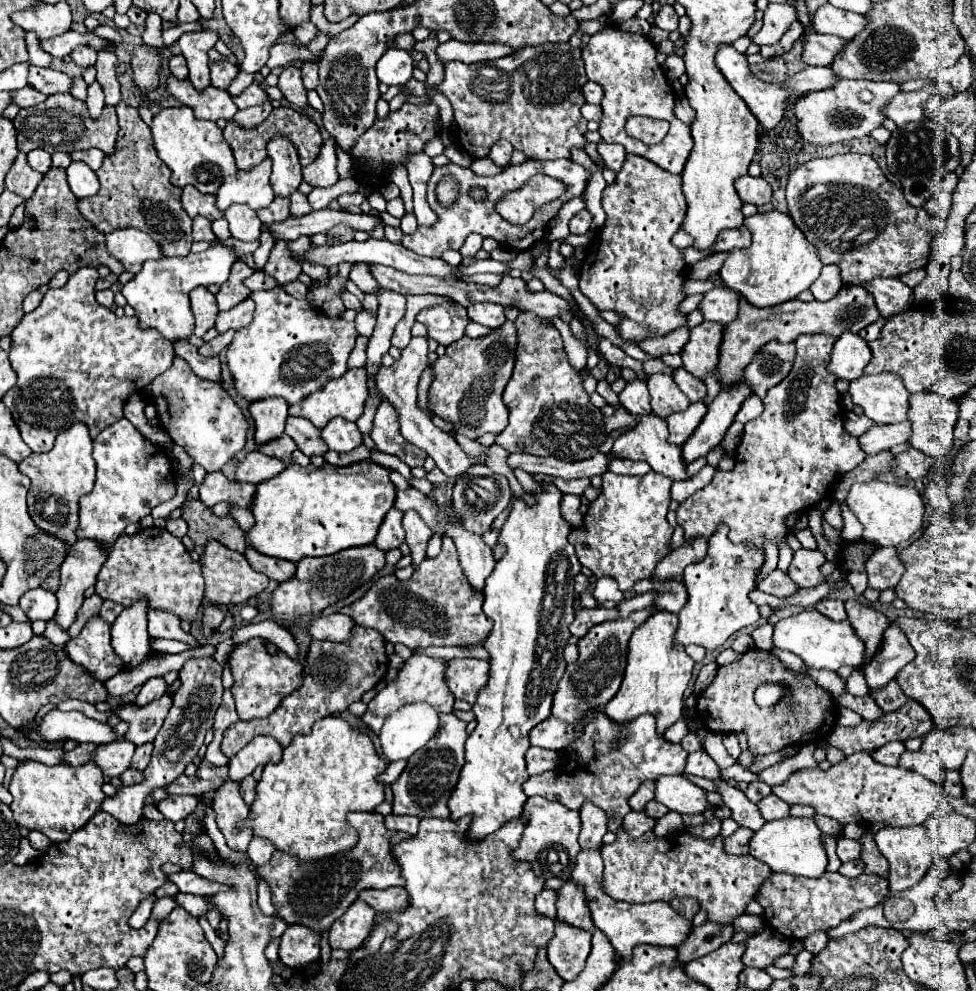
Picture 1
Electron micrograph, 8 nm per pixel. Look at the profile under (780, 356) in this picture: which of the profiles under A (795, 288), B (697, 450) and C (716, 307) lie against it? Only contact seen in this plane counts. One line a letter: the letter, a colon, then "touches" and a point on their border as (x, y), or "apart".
A: apart
B: touches (749, 386)
C: apart

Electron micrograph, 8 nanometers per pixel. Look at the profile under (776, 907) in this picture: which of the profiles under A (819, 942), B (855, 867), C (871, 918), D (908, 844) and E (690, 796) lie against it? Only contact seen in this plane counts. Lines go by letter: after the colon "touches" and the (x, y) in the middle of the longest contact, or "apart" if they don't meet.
A: touches (815, 932)
B: touches (849, 877)
C: touches (852, 916)
D: touches (888, 886)
E: apart

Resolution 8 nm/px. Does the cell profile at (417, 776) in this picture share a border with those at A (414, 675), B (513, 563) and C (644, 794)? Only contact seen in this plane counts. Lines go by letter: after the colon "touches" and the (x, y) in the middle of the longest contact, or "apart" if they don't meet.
A: touches (445, 712)
B: touches (458, 777)
C: apart

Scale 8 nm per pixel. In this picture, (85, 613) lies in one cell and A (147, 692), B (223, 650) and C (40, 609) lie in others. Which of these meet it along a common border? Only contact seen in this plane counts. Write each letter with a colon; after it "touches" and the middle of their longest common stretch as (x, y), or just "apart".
A: apart
B: apart
C: apart

